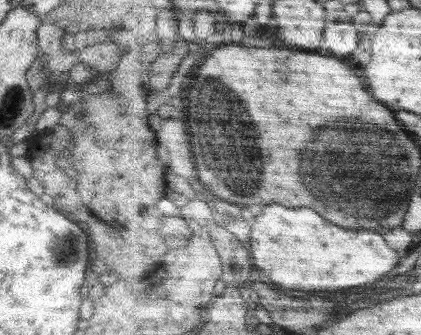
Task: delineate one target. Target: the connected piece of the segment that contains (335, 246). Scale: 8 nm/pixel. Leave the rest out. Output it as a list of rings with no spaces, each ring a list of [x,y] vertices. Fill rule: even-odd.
[[[266,205],[263,216],[254,217],[253,242],[249,243],[256,268],[269,272],[283,289],[331,292],[367,286],[395,270],[404,257],[375,230],[347,230],[325,220],[313,208]]]

